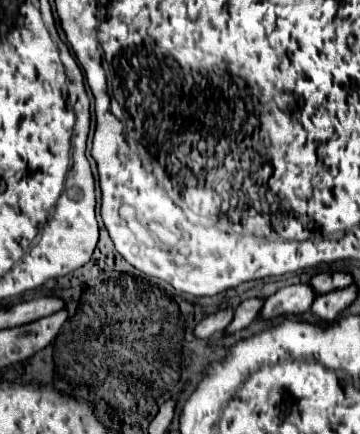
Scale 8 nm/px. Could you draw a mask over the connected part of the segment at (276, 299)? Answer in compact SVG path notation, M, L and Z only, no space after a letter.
M310 284L286 286L266 298L260 316L264 316L264 318L274 318L280 314L300 316L302 312L306 312L312 306L314 298L316 298L316 290Z

